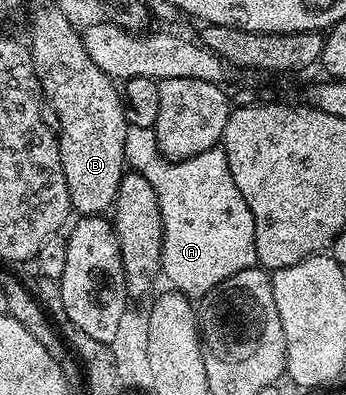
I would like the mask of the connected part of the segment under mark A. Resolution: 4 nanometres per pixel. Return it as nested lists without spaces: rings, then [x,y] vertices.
[[[129,124],[124,138],[124,156],[127,167],[140,170],[158,193],[163,224],[160,272],[170,279],[171,289],[191,298],[201,298],[220,282],[232,278],[232,274],[240,274],[240,270],[248,270],[258,264],[254,215],[252,210],[248,210],[248,202],[244,202],[244,194],[236,190],[232,170],[228,170],[227,154],[220,146],[199,152],[188,159],[172,161],[160,152],[153,129]]]

